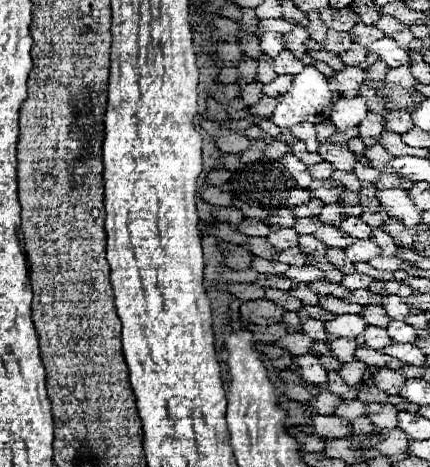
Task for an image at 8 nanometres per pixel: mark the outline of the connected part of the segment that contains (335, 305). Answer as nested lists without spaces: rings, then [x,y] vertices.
[[[327,295],[327,297],[319,297],[319,307],[323,307],[325,311],[333,313],[333,315],[359,315],[363,311],[361,305],[357,303],[345,303],[343,299],[337,299],[333,295]]]

